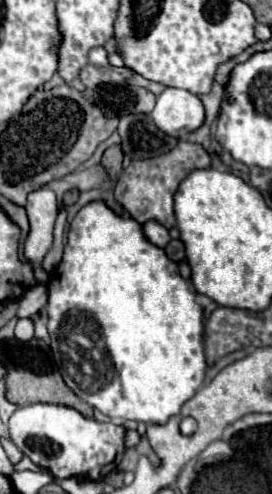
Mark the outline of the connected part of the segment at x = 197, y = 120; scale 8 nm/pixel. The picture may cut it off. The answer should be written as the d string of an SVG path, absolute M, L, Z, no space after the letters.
M168 87L158 95L152 119L160 131L170 137L182 139L186 133L198 131L204 125L206 113L202 101L184 89Z

